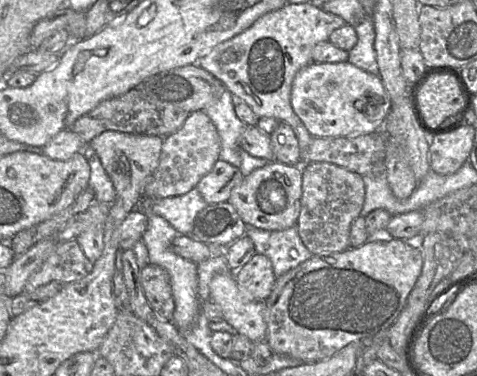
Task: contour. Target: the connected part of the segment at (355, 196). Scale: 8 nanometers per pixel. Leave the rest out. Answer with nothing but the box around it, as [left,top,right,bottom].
[297,162,365,255]

